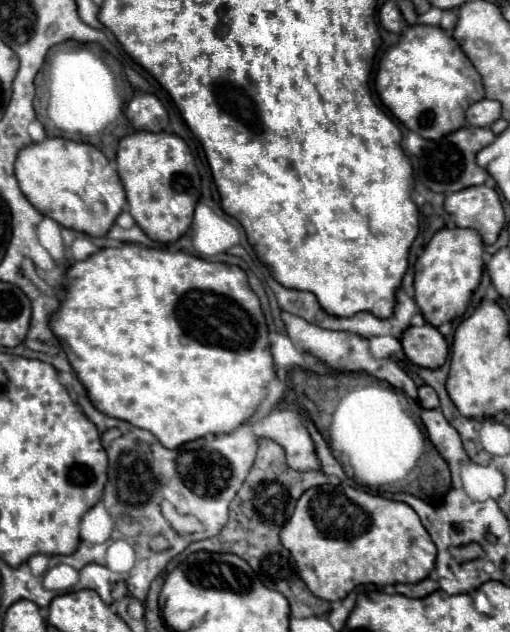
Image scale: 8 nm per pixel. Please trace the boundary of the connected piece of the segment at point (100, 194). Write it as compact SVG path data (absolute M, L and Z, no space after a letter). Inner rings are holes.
M46 138L38 144L30 144L18 154L16 178L24 196L28 196L28 202L42 216L94 238L106 236L126 208L126 194L118 172L92 144L64 138Z

